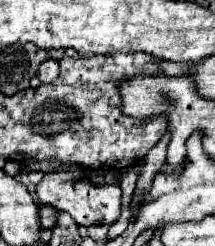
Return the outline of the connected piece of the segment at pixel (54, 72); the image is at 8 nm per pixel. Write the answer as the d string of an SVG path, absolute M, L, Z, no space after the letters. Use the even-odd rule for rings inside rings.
M45 60L45 62L39 66L37 76L41 78L43 84L53 82L53 80L59 76L59 62L57 62L57 60Z

